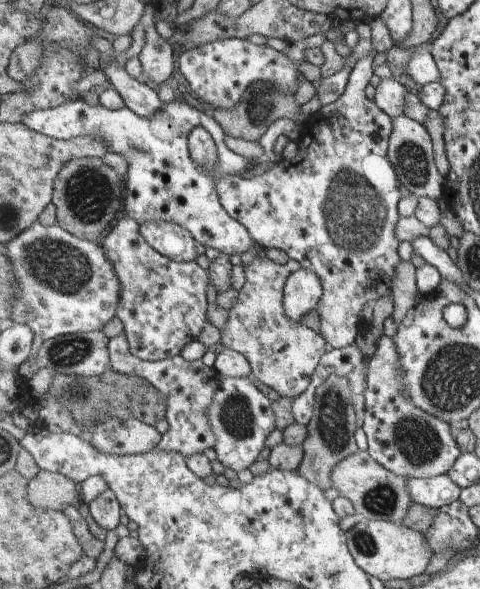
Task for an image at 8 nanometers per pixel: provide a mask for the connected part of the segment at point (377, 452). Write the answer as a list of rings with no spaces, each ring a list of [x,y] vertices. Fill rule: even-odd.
[[[382,336],[376,355],[369,361],[363,431],[371,456],[392,473],[405,478],[447,474],[462,455],[451,425],[429,414],[407,395],[400,354],[391,337]]]

